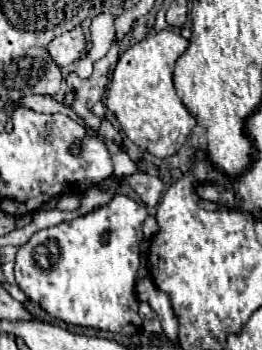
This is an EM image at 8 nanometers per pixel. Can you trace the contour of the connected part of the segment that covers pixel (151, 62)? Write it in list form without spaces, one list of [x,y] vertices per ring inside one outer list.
[[[165,29],[127,47],[127,51],[119,57],[111,91],[105,101],[107,109],[115,113],[121,131],[137,147],[161,159],[175,155],[195,127],[195,117],[185,109],[173,87],[173,65],[187,45],[189,41],[181,33]]]

